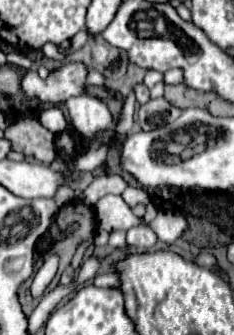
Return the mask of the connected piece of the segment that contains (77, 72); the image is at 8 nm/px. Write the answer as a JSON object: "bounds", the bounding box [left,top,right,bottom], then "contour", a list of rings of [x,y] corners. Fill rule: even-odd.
{"bounds":[23,61,89,103],"contour":[[[79,61],[59,65],[49,71],[47,79],[41,79],[37,71],[27,71],[23,77],[23,91],[27,97],[37,97],[43,103],[63,103],[69,97],[85,93],[87,71],[89,67]]]}

